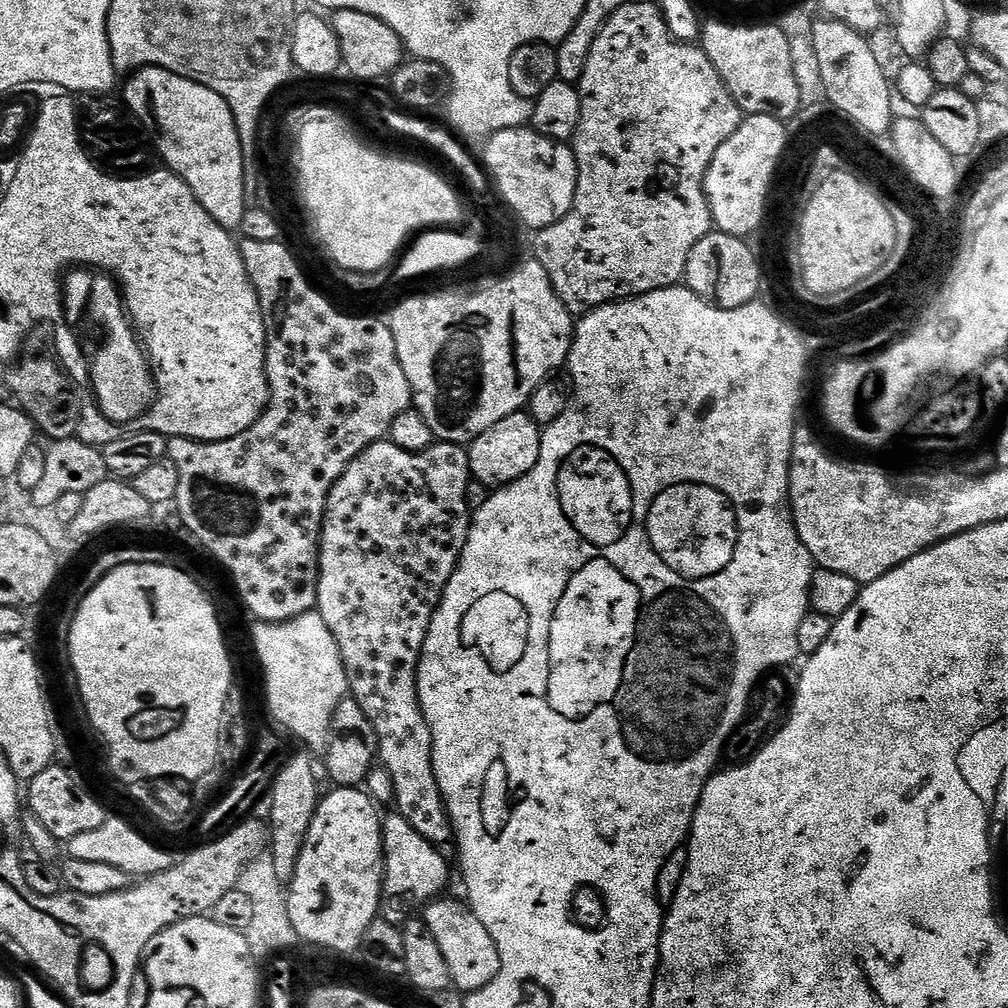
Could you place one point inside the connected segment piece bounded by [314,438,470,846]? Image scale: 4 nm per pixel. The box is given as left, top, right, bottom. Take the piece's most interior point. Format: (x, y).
(395, 524)

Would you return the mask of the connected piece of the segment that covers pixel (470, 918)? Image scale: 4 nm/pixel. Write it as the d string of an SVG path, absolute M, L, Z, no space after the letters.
M437 898L423 909L422 919L424 925L434 934L434 942L438 942L438 950L442 950L442 958L446 958L446 966L450 966L452 988L460 994L477 992L494 978L498 978L500 969L500 955L498 946L494 946L492 932L486 930L482 922L478 922L475 911L467 903L455 904L452 900Z

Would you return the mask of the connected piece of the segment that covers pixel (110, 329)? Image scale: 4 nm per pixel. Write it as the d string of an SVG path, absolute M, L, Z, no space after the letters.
M94 275L86 316L100 327L100 332L104 335L96 357L92 356L90 360L92 392L96 395L94 404L106 419L119 426L127 426L131 420L139 421L156 398L156 382L152 379L148 354L140 343L132 321L128 319L120 286L111 275Z

